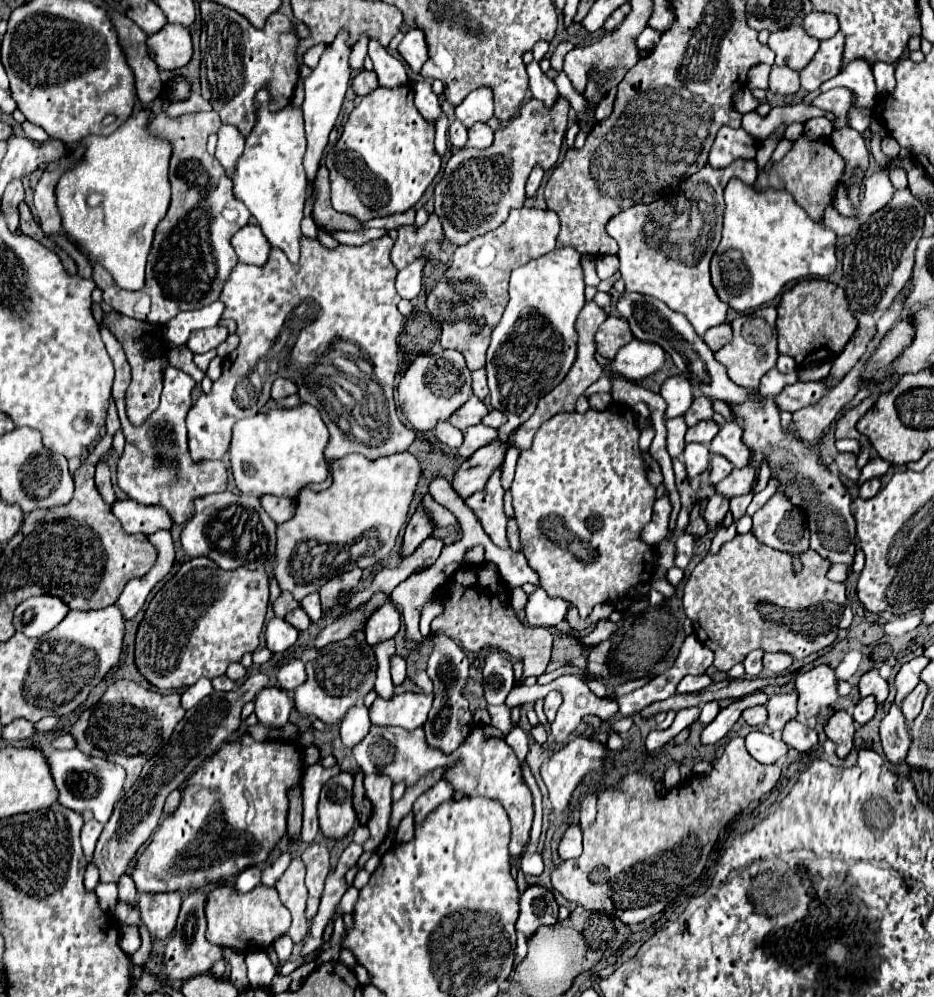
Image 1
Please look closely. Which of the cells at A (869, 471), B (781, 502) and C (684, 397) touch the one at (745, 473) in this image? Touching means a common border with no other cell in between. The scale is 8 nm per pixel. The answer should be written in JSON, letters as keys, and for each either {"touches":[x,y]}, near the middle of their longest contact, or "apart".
{"A":"apart","B":"apart","C":"apart"}

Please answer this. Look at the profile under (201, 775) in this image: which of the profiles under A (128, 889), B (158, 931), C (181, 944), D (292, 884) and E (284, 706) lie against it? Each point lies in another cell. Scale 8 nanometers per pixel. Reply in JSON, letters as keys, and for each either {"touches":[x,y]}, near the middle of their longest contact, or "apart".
{"A":{"touches":[134,883]},"B":{"touches":[161,892]},"C":{"touches":[190,891]},"D":"apart","E":{"touches":[274,739]}}

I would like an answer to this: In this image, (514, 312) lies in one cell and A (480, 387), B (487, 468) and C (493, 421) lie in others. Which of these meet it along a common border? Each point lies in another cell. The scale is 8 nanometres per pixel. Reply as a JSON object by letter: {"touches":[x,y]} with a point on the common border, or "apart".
{"A":{"touches":[487,381]},"B":{"touches":[501,442]},"C":{"touches":[503,415]}}

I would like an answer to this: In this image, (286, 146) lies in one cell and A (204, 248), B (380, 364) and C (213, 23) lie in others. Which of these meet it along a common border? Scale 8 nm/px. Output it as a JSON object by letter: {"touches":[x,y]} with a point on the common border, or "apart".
{"A":{"touches":[237,198]},"B":{"touches":[286,255]},"C":{"touches":[270,107]}}

